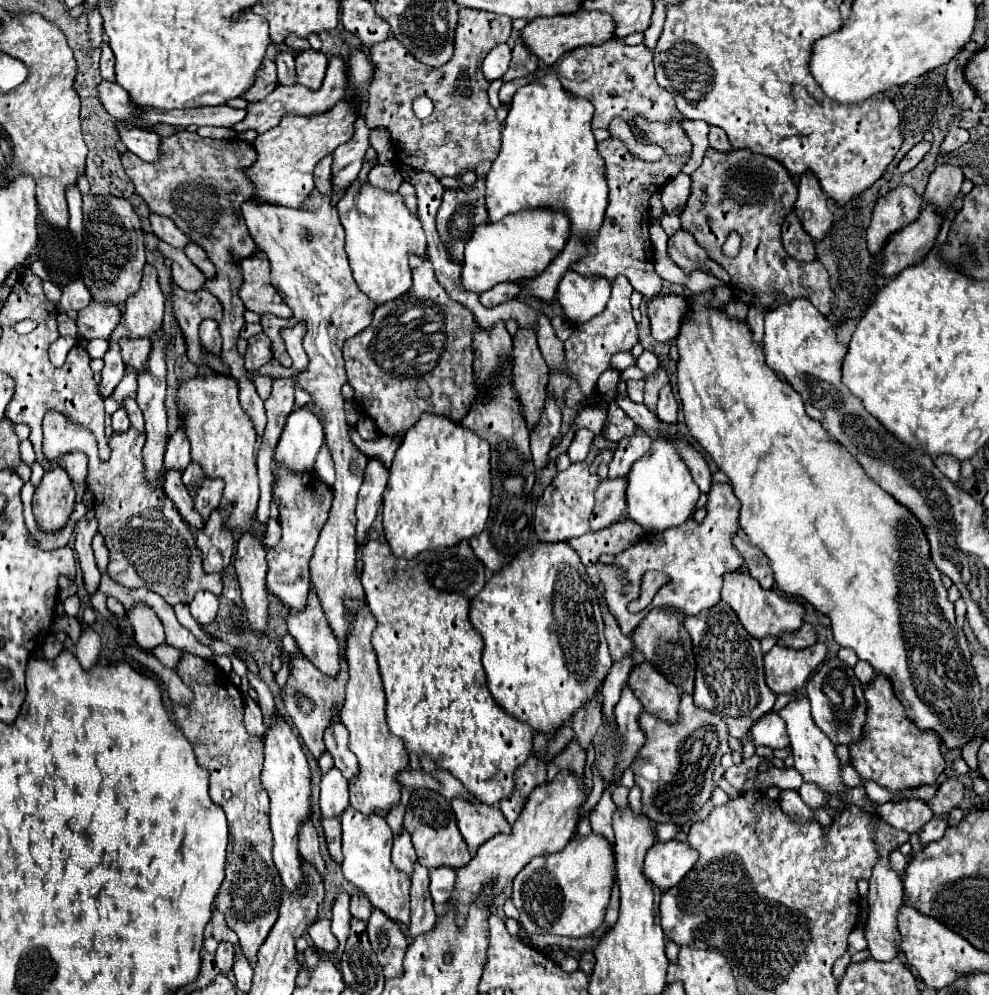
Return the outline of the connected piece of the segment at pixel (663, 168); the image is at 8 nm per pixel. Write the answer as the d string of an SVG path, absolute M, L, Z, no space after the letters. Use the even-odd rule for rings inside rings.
M635 116L635 126L645 134L643 144L657 144L663 148L663 158L657 162L647 162L633 156L625 142L617 138L607 138L599 142L599 154L605 158L607 166L607 182L609 182L609 206L605 212L605 220L591 240L587 254L571 264L571 270L583 276L601 276L607 280L615 280L615 276L623 274L633 282L633 288L653 298L661 292L663 280L655 272L653 264L653 246L649 240L649 198L657 188L663 188L671 178L675 178L681 168L687 164L691 154L691 140L679 124L669 122L649 122L641 116Z

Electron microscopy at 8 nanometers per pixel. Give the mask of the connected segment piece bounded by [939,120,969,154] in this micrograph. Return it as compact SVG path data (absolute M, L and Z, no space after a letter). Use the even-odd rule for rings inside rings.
M955 120L955 122L949 126L949 132L947 132L947 136L945 136L939 152L941 152L941 154L949 154L951 150L961 148L967 140L969 140L969 132L963 130L963 128L959 128L959 120Z

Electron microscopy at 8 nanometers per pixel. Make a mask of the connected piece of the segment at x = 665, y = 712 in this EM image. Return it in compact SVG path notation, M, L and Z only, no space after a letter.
M643 660L635 664L627 684L649 714L655 714L657 718L667 722L677 720L679 690L667 678L663 678L649 662Z

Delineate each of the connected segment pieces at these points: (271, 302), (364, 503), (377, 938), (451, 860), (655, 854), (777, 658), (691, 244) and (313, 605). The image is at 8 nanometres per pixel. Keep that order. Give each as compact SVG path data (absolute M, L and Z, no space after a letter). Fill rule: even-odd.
M261 252L241 260L243 284L239 296L247 310L257 314L275 314L279 318L291 318L291 308L283 302L279 292L269 282L269 262L261 258Z
M369 458L365 468L363 486L359 490L359 502L357 502L357 542L363 544L363 538L373 524L377 510L383 500L383 490L387 486L389 470L383 466L379 458Z
M373 910L371 918L367 922L367 934L373 946L373 952L377 954L385 978L393 978L403 974L403 956L407 952L407 938L401 932L399 924L389 920L381 910Z
M413 790L409 804L405 808L403 826L411 834L413 846L417 850L417 858L425 868L433 870L439 866L447 866L459 870L467 866L467 862L471 860L471 852L457 828L451 804L441 794L435 794L433 790Z
M655 842L645 856L645 876L661 890L669 890L681 882L697 858L699 852L693 850L687 842Z
M817 642L815 646L805 650L793 650L793 648L777 644L765 656L767 686L775 694L803 690L807 676L825 660L827 652L829 650L823 642Z
M679 230L669 238L669 248L667 248L669 258L689 276L693 270L703 270L715 278L719 278L723 284L729 282L729 274L709 258L709 254L687 234L685 230Z
M311 586L307 606L287 618L289 634L297 640L303 656L323 674L339 674L339 644L323 614L315 588Z

